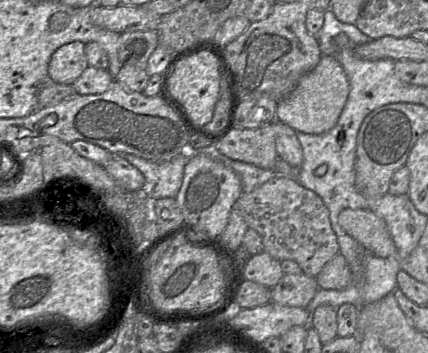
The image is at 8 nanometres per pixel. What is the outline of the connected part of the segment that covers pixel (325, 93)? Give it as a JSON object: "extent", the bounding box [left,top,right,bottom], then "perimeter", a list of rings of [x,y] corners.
{"extent":[276,55,350,134],"perimeter":[[[323,55],[314,69],[305,74],[296,87],[278,101],[276,119],[296,132],[323,134],[337,123],[350,91],[347,74],[332,56]]]}

